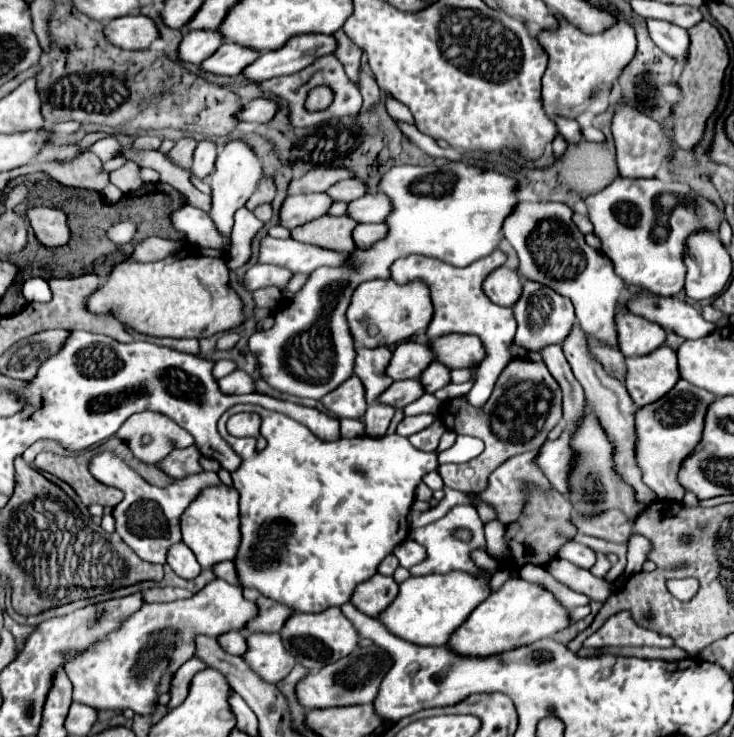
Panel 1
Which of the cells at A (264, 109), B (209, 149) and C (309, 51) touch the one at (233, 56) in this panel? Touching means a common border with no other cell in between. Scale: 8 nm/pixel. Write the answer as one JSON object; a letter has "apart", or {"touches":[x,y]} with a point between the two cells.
{"A":"apart","B":"apart","C":{"touches":[249,63]}}

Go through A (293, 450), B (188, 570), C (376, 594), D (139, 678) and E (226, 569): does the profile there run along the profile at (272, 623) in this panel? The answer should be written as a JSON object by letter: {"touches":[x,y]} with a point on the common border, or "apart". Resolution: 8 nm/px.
{"A":{"touches":[277,602]},"B":"apart","C":"apart","D":{"touches":[253,618]},"E":"apart"}

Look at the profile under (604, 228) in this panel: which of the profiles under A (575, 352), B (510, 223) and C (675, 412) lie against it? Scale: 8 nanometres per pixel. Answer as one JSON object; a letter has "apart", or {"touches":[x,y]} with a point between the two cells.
{"A":"apart","B":{"touches":[613,267]},"C":"apart"}

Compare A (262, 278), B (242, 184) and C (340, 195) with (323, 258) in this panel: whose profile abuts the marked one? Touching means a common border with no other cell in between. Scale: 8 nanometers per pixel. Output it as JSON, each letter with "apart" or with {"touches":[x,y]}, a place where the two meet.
{"A":{"touches":[277,265]},"B":"apart","C":"apart"}

